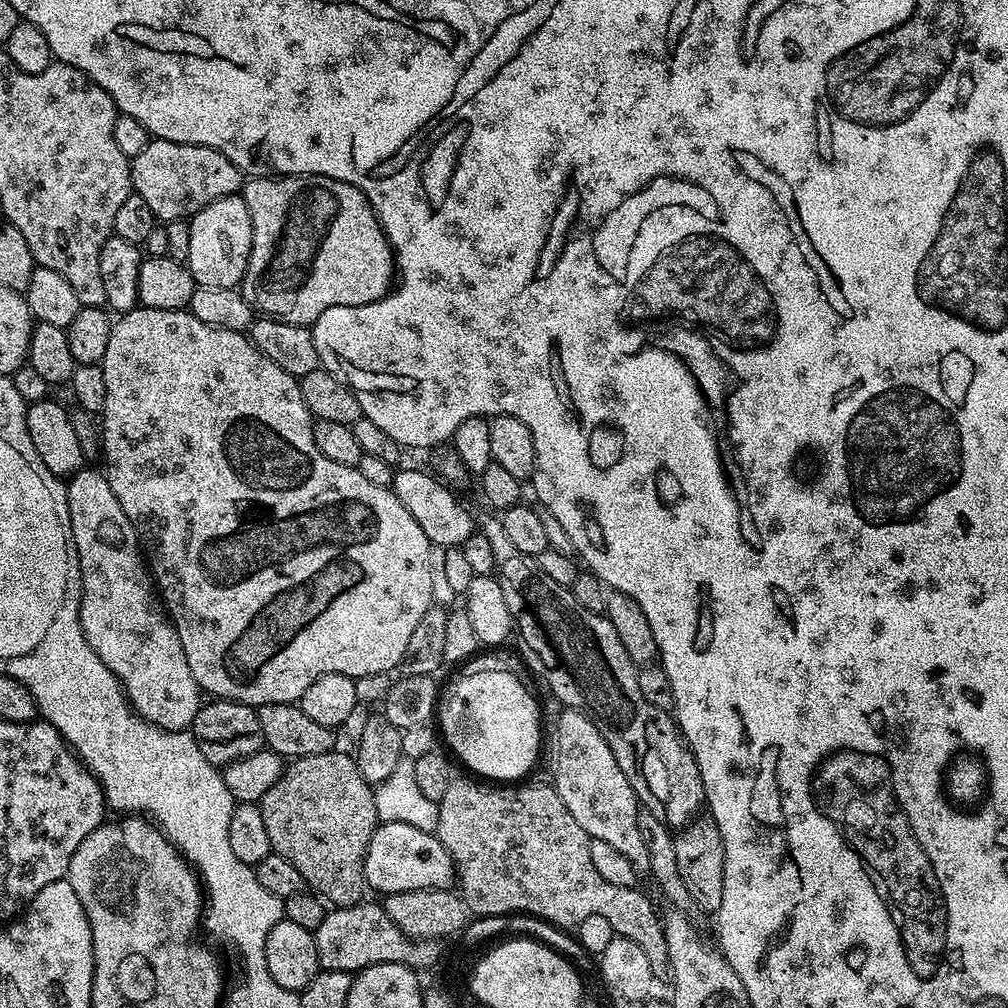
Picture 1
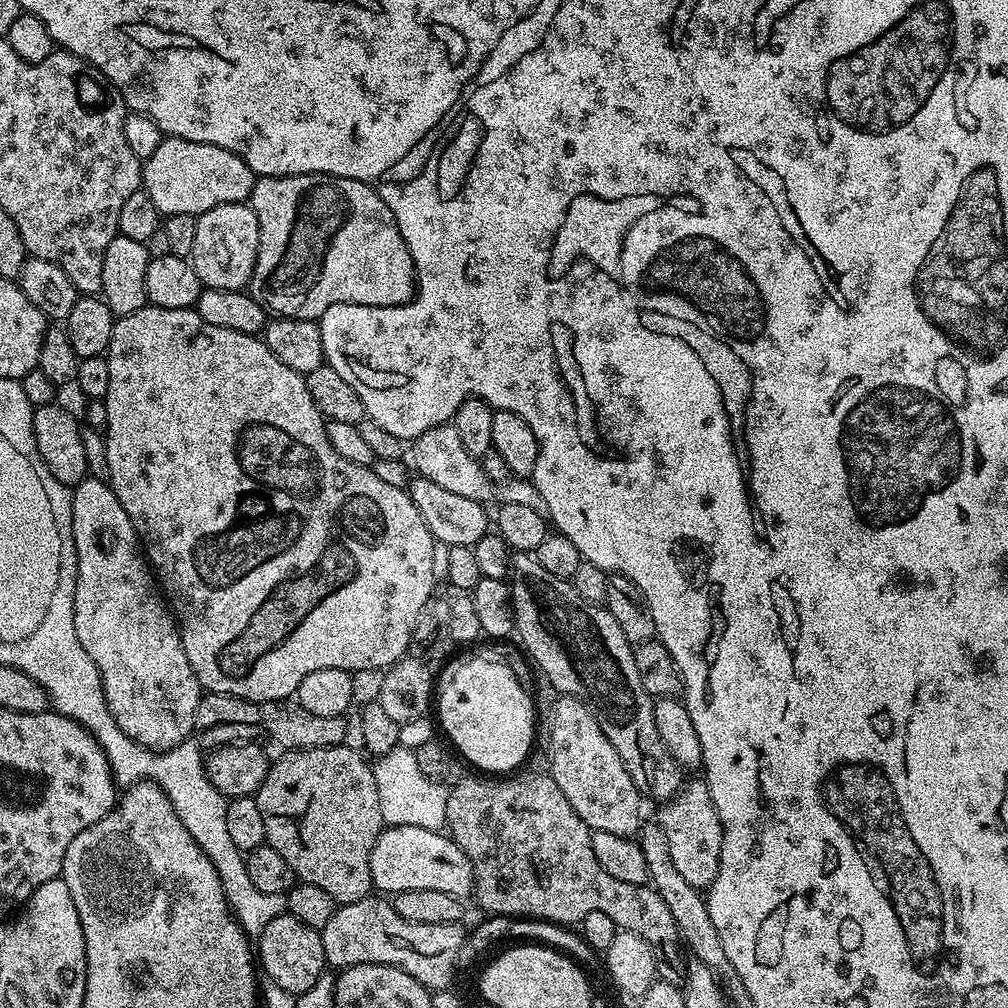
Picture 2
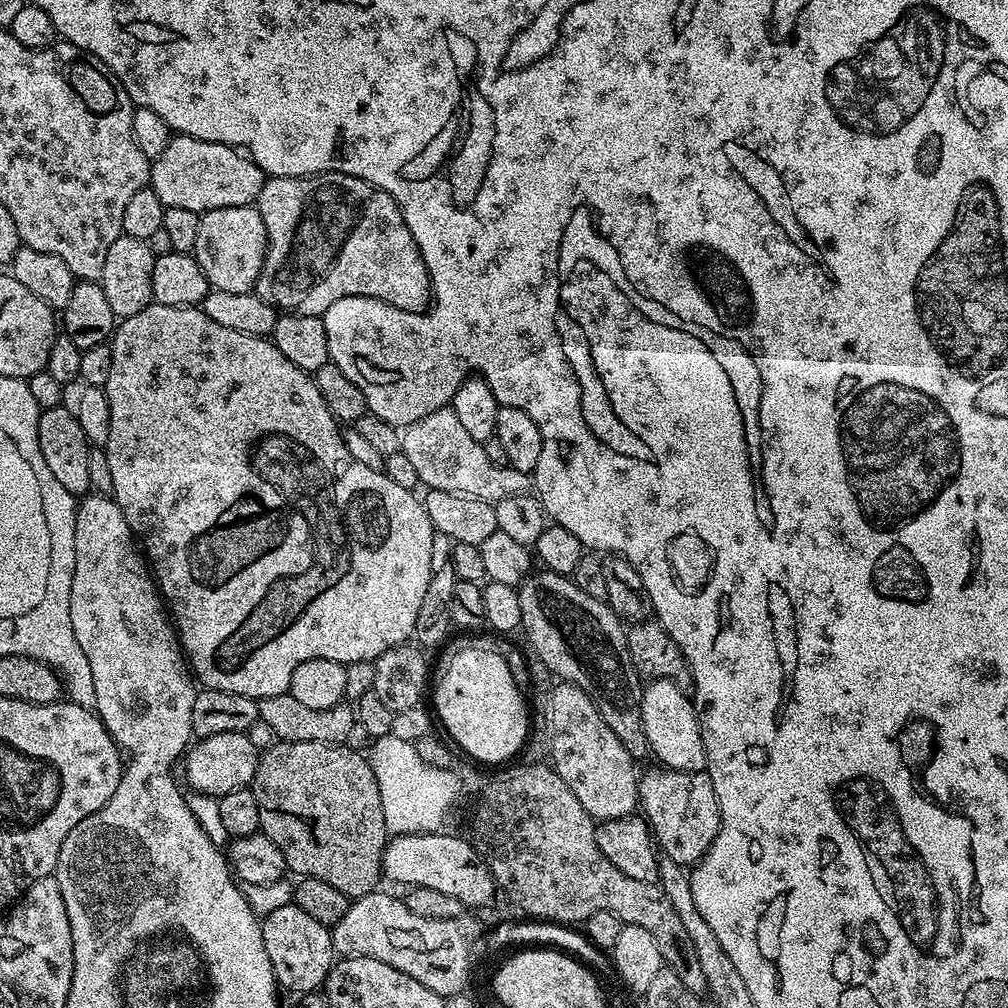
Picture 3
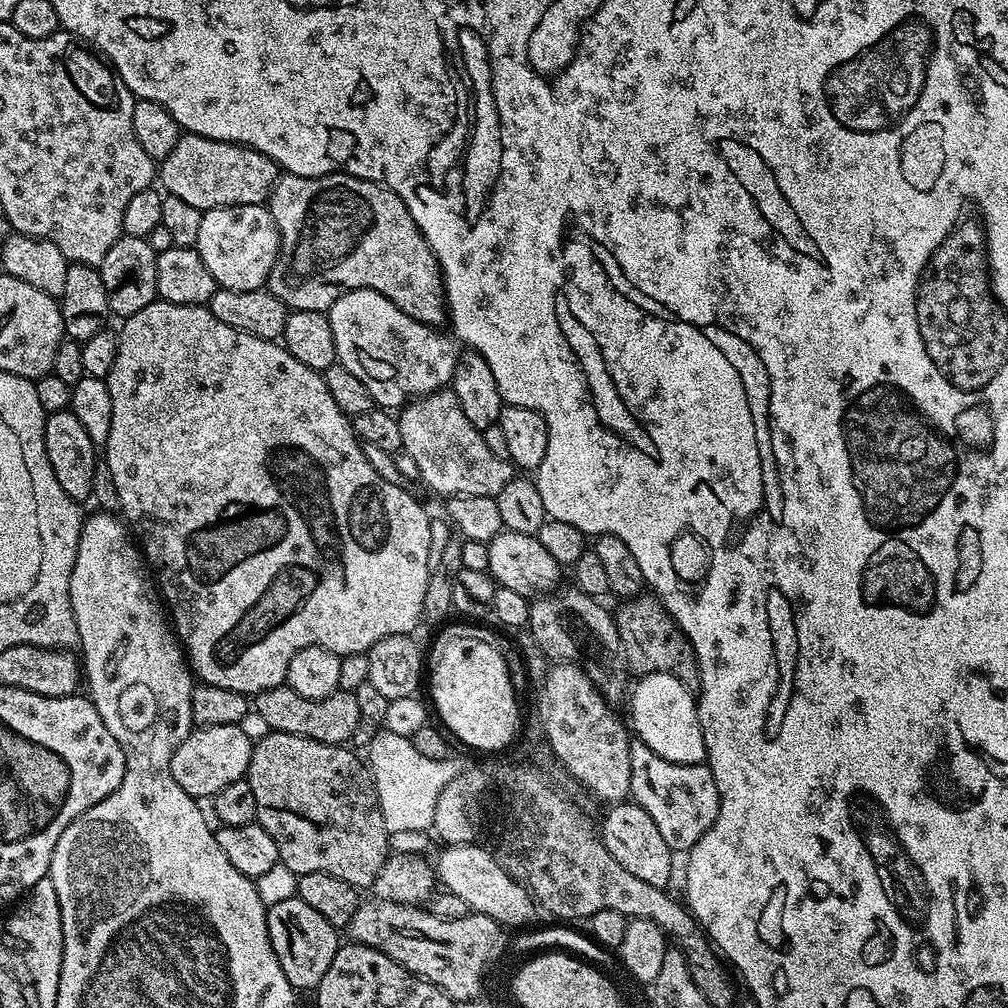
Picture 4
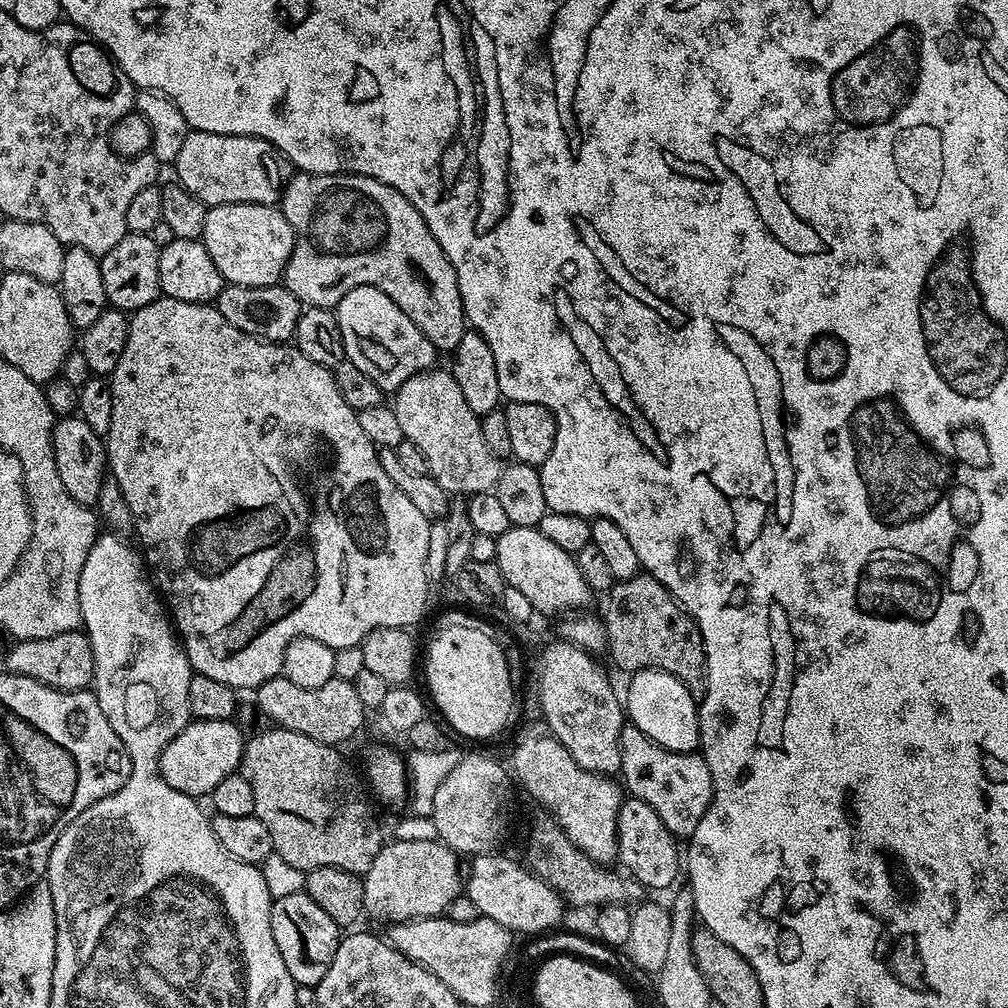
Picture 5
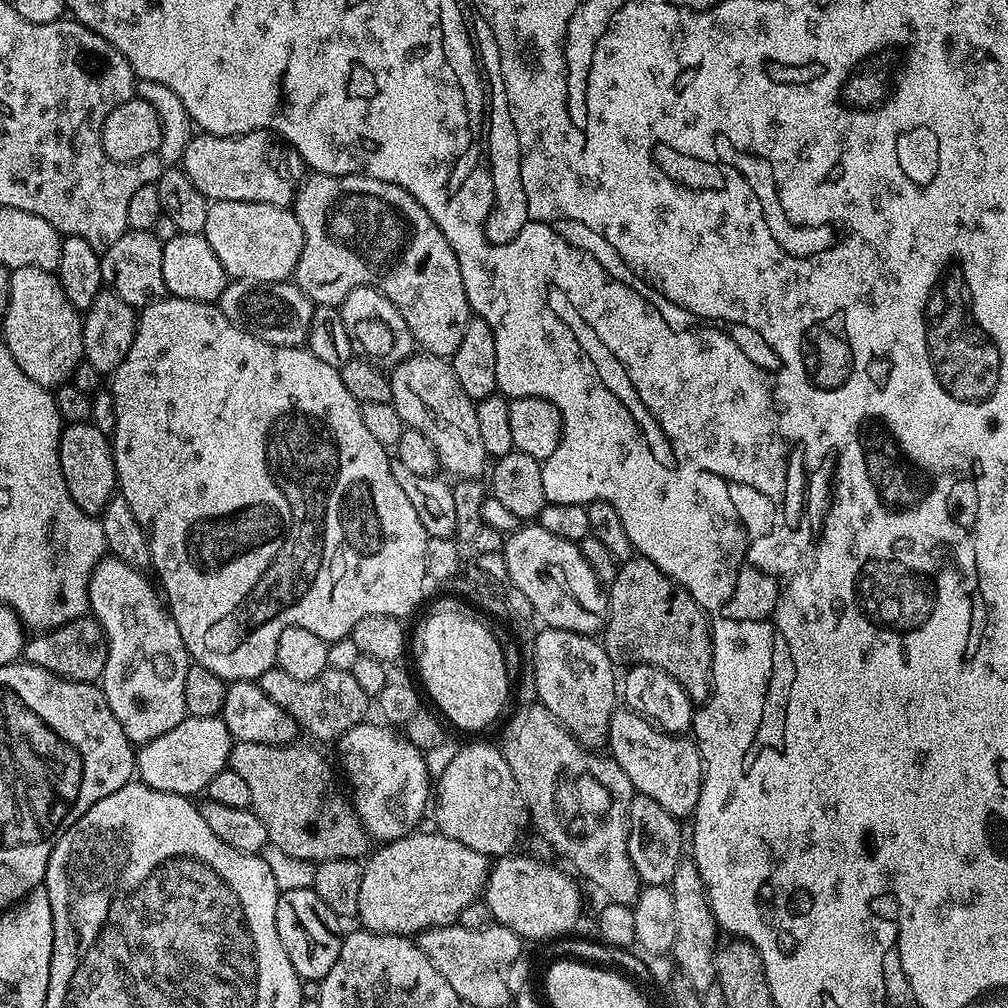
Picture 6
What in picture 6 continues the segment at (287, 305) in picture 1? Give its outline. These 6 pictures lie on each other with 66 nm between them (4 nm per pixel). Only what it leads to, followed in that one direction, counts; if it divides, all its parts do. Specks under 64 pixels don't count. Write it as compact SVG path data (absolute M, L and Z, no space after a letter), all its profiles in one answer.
M312 174L296 189L294 211L304 235L294 283L312 299L313 305L339 306L357 290L375 290L396 307L398 314L402 314L413 341L419 347L421 344L427 355L441 358L453 356L474 313L466 298L466 286L462 286L458 258L450 242L446 242L446 234L442 234L434 218L426 214L422 202L415 200L397 184L382 182L378 178L359 174Z

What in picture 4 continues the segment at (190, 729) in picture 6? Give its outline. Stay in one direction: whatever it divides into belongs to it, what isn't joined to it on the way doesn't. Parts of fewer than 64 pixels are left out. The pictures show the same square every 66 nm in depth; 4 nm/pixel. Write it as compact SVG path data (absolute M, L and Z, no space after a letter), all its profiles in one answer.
M240 724L193 727L178 750L174 750L174 758L170 762L174 782L178 782L178 786L182 786L186 794L197 798L211 798L218 794L218 790L222 790L222 786L230 786L230 782L245 779L254 740L242 729Z

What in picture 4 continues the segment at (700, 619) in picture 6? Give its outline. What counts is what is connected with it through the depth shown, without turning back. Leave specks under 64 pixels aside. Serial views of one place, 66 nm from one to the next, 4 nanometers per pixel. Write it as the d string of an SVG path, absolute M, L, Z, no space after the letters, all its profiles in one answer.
M641 594L623 601L620 609L615 609L616 629L622 642L624 660L629 673L665 672L682 682L682 686L693 694L700 690L700 667L691 642L674 622L674 618L664 609L663 604L652 594Z

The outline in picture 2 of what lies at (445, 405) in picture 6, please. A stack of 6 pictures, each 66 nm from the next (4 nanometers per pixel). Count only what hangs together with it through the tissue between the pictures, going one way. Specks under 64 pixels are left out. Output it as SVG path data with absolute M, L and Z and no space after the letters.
M450 422L440 424L436 428L431 428L426 434L422 434L415 440L414 448L416 448L417 468L415 471L430 481L436 482L443 489L473 499L474 502L485 506L492 506L492 503L496 506L502 504L530 506L530 510L535 510L539 516L547 517L546 501L542 498L542 494L538 494L531 479L513 478L496 484L485 474L483 463L472 456L470 450L466 450L466 446L462 446L462 438L458 438L458 430Z

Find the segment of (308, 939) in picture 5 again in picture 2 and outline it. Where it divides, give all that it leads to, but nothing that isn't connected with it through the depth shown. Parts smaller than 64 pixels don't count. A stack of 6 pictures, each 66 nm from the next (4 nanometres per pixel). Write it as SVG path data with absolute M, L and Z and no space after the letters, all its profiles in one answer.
M287 914L266 922L266 930L262 930L258 937L258 964L271 983L286 990L291 996L301 996L326 972L319 931Z

